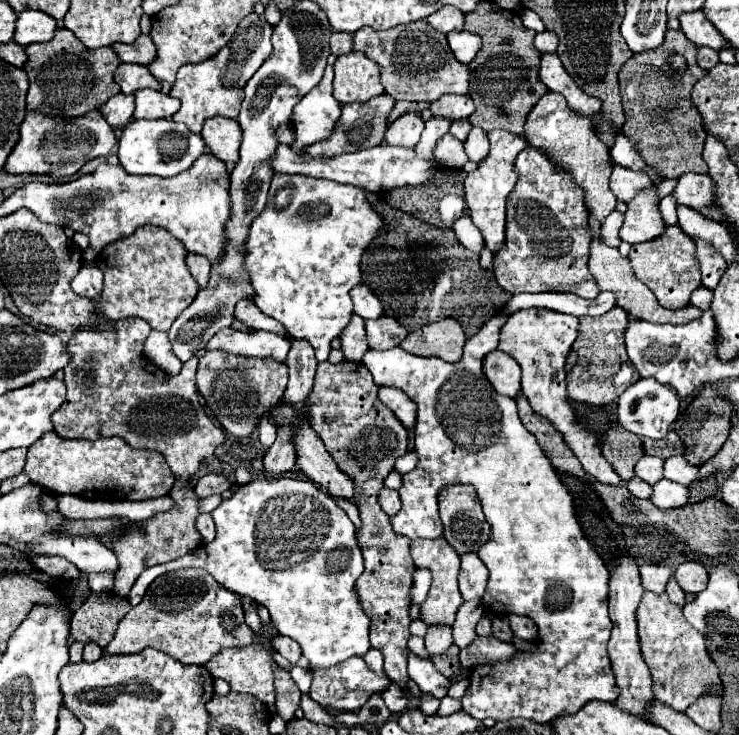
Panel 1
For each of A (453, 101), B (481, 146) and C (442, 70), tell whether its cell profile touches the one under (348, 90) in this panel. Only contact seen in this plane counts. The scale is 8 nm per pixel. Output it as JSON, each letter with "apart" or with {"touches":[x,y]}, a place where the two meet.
{"A":"apart","B":"apart","C":{"touches":[375,63]}}

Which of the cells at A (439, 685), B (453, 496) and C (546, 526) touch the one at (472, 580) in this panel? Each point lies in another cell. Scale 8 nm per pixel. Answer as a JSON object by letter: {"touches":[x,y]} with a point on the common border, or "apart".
{"A":"apart","B":{"touches":[468,552]},"C":{"touches":[488,573]}}

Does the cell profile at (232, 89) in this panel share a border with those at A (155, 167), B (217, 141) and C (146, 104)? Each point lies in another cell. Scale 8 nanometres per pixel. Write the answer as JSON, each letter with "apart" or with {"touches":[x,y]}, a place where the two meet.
{"A":{"touches":[186,125]},"B":{"touches":[216,115]},"C":{"touches":[179,106]}}

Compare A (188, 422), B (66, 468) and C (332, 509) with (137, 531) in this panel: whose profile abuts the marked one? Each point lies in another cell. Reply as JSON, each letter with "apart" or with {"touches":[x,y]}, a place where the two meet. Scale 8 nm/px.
{"A":{"touches":[182,479]},"B":{"touches":[171,486]},"C":{"touches":[155,565]}}

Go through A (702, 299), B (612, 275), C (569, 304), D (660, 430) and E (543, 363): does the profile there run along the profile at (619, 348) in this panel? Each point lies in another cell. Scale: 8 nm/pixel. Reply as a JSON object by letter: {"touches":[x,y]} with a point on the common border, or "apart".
{"A":"apart","B":{"touches":[624,310]},"C":{"touches":[598,315]},"D":{"touches":[627,387]},"E":{"touches":[566,388]}}

